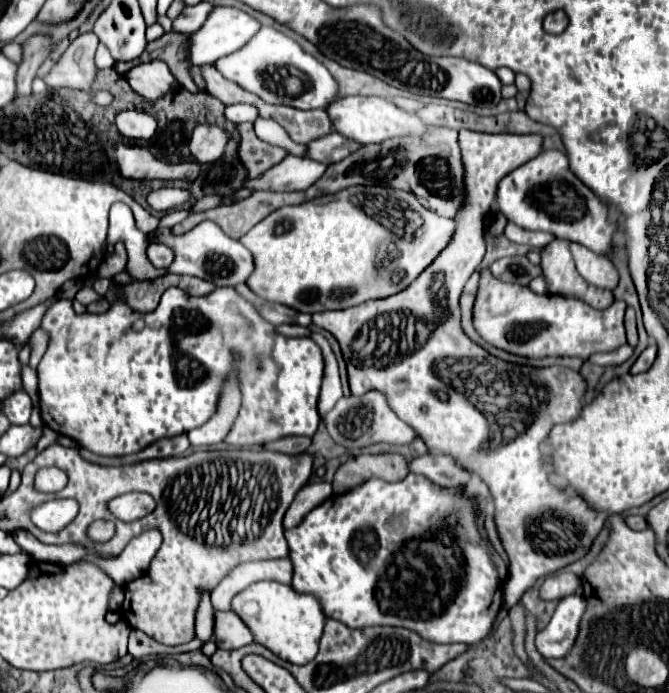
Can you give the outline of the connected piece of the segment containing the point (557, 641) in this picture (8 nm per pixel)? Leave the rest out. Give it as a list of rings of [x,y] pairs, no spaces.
[[[568,595],[558,601],[552,621],[536,633],[536,649],[544,657],[562,657],[574,645],[580,617],[584,615],[584,597]]]

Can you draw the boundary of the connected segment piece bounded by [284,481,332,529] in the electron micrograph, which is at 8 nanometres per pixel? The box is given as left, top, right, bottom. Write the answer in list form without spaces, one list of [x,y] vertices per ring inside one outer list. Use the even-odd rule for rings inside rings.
[[[306,483],[294,497],[292,505],[286,511],[284,517],[284,527],[292,529],[296,527],[314,507],[318,507],[320,503],[324,503],[328,497],[332,495],[332,484],[324,483]]]

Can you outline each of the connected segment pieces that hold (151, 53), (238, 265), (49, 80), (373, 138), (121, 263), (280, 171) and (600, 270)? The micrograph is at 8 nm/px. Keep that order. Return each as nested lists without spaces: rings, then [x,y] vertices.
[[[164,33],[160,39],[156,41],[150,41],[144,49],[144,53],[136,59],[136,61],[120,61],[120,63],[114,63],[114,69],[116,73],[124,75],[128,73],[132,67],[136,67],[138,63],[146,63],[146,61],[152,61],[152,59],[160,59],[164,61],[170,71],[174,73],[174,79],[180,83],[182,89],[188,89],[192,93],[198,91],[192,75],[190,75],[190,61],[188,61],[188,37],[182,35],[182,33]]]
[[[202,221],[194,229],[174,235],[172,229],[156,229],[156,233],[148,235],[150,241],[160,241],[174,251],[174,261],[167,269],[167,273],[178,275],[194,275],[206,281],[212,281],[216,287],[234,287],[238,283],[244,283],[248,275],[254,269],[254,261],[250,251],[240,245],[240,241],[228,237],[216,223],[212,221]]]
[[[88,31],[78,35],[70,43],[70,47],[62,53],[62,57],[56,61],[52,71],[44,77],[46,85],[90,91],[98,71],[94,63],[96,47],[98,47],[98,37],[94,33]]]
[[[340,97],[332,101],[332,105],[328,105],[326,113],[336,133],[358,143],[380,143],[390,137],[410,135],[410,133],[422,135],[426,131],[426,125],[416,115],[398,109],[390,99],[384,97]]]
[[[118,241],[116,243],[116,255],[112,257],[106,257],[104,261],[102,261],[102,265],[98,267],[98,273],[100,273],[100,277],[112,277],[112,275],[116,275],[116,273],[120,273],[120,271],[126,271],[126,253],[122,253],[122,249],[124,249],[124,243],[122,241]]]
[[[286,155],[278,165],[274,165],[272,169],[268,169],[268,173],[264,173],[264,177],[256,177],[256,179],[246,179],[244,189],[256,193],[256,191],[304,191],[308,189],[312,183],[316,183],[320,179],[320,175],[324,175],[326,165],[310,161],[306,157],[294,157],[294,155]]]
[[[580,249],[580,265],[584,265],[584,269],[578,269],[578,271],[590,285],[596,285],[602,289],[616,289],[618,271],[610,259],[598,257],[590,249]]]

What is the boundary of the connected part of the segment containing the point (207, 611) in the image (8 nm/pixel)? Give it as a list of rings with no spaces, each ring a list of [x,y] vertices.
[[[200,597],[200,605],[196,609],[196,639],[202,643],[210,641],[214,633],[214,609],[208,597]]]

